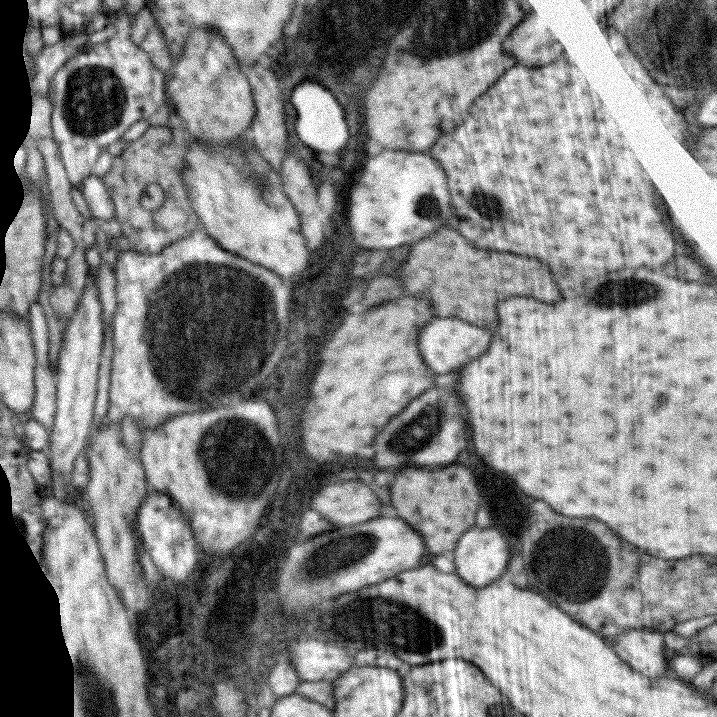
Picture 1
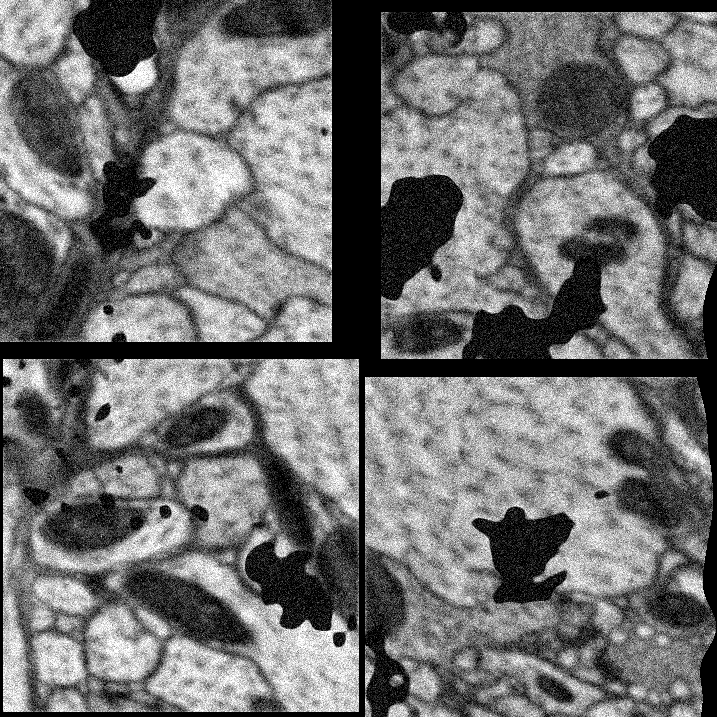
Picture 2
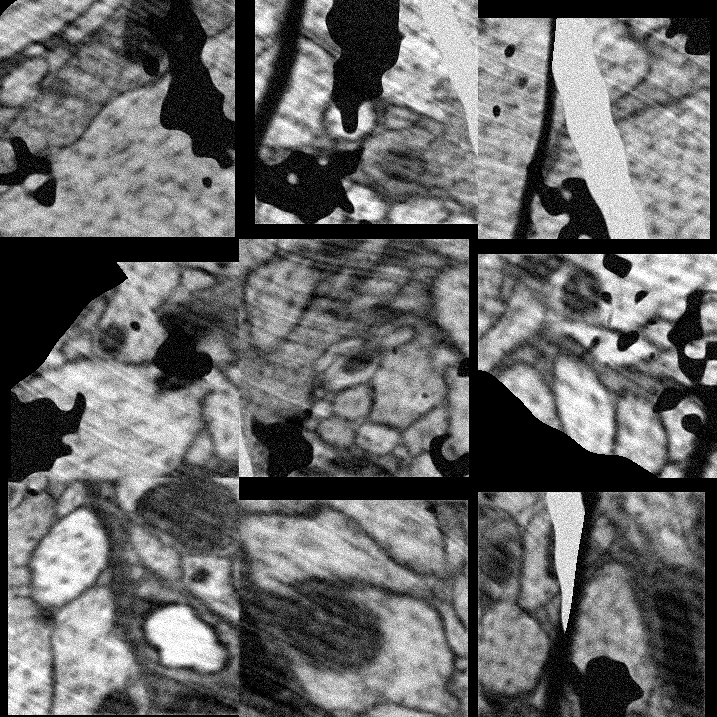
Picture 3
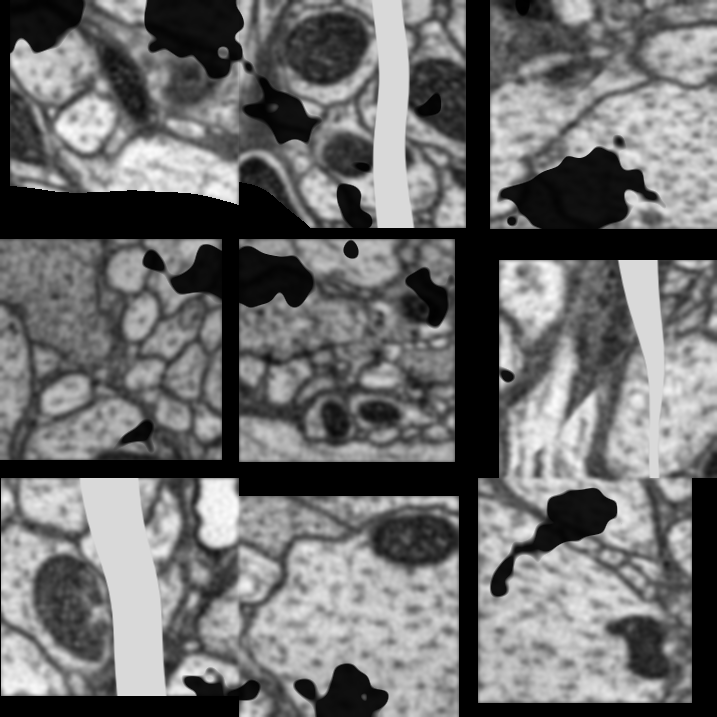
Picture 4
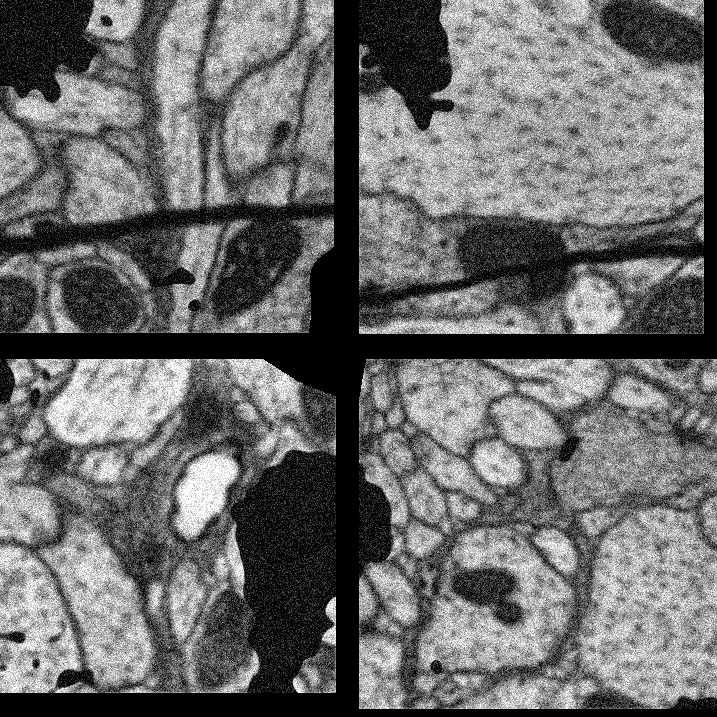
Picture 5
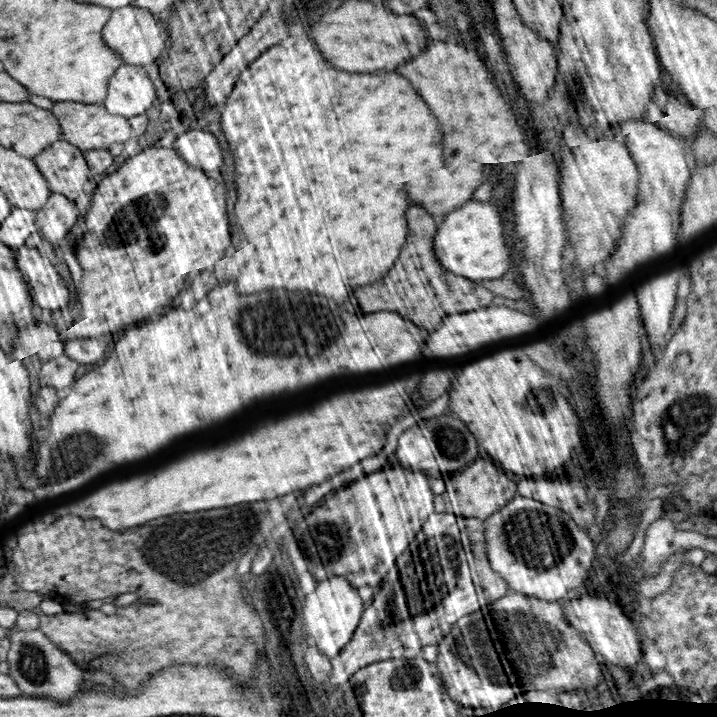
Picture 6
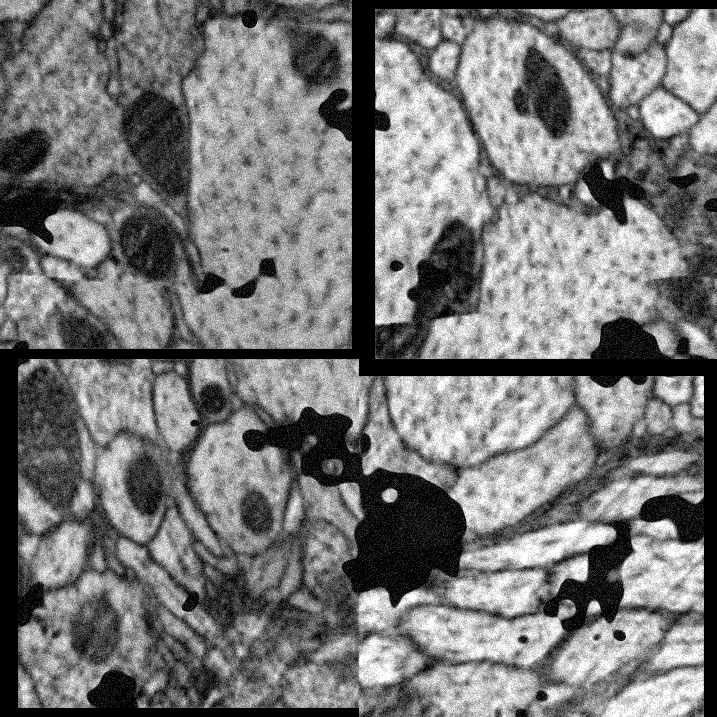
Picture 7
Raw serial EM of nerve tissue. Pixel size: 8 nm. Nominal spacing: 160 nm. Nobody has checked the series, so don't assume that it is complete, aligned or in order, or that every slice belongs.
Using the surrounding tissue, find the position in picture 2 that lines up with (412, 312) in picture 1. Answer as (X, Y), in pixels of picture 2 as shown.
(212, 298)

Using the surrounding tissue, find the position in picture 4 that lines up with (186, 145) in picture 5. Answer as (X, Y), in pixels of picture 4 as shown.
(542, 359)

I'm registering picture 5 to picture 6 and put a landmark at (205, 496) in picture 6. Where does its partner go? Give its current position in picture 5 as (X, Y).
(527, 208)

